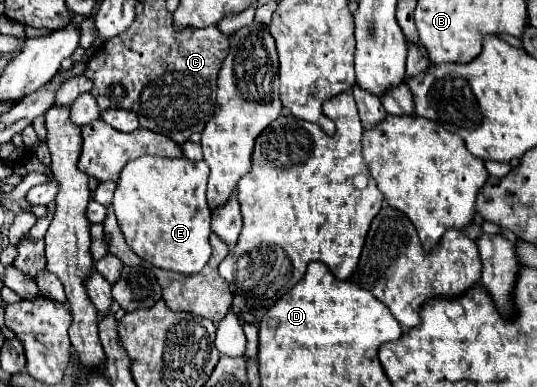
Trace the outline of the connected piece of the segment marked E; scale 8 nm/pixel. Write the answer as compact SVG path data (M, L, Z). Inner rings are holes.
M140 156L128 162L120 174L118 188L114 192L114 212L126 244L146 262L162 270L172 270L180 274L196 274L204 268L210 258L210 222L212 210L206 202L208 166L206 162L192 162L188 158L162 158L162 156Z

